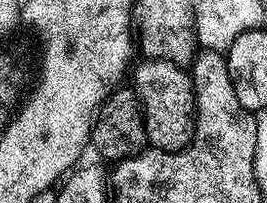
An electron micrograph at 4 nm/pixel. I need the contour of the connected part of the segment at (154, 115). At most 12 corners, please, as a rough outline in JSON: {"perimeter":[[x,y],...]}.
{"perimeter":[[142,59],[132,89],[145,140],[177,153],[194,136],[191,74]]}

